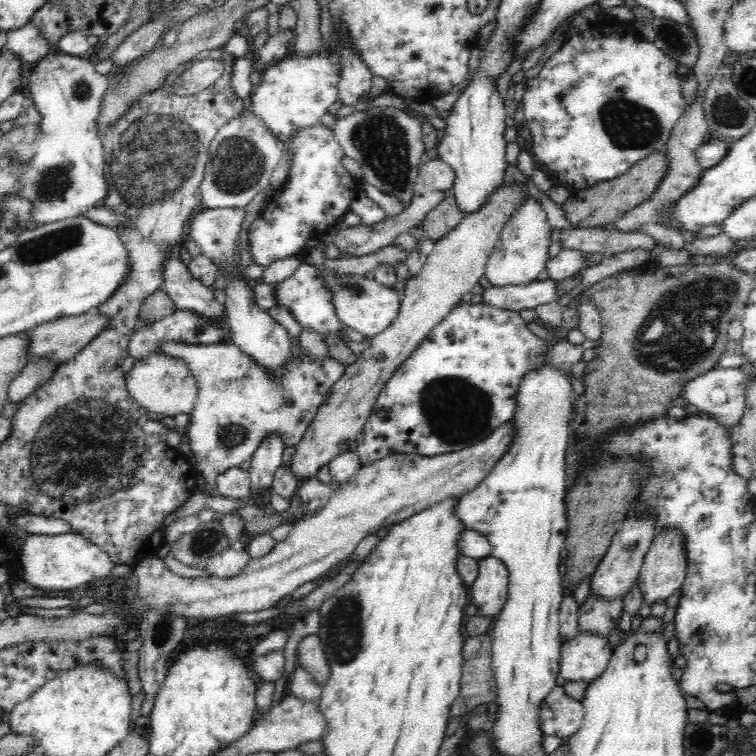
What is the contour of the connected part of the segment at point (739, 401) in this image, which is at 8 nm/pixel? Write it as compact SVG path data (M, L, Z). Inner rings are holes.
M715 368L702 374L693 380L690 380L682 390L682 397L688 400L689 404L694 404L696 408L703 412L712 414L712 418L717 420L726 430L727 438L731 442L734 451L740 451L734 437L738 432L740 418L742 418L745 405L745 392L747 384L745 374L741 368Z

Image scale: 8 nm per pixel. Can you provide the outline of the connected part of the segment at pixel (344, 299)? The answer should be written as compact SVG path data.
M321 270L320 275L324 279L324 285L328 285L332 293L333 303L337 318L344 325L358 331L364 337L372 338L381 334L392 321L397 318L400 311L400 296L394 288L386 287L374 278L368 279L365 275L358 274L336 274L329 270Z

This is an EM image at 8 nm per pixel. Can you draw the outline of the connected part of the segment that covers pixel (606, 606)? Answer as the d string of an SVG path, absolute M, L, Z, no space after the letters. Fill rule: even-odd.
M590 593L578 610L578 628L606 638L617 624L623 612L623 599L600 599Z

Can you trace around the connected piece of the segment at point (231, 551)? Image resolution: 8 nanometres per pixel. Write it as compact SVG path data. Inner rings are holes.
M228 546L220 554L208 559L205 570L211 576L218 578L236 578L250 559L251 556L247 550L239 546Z

